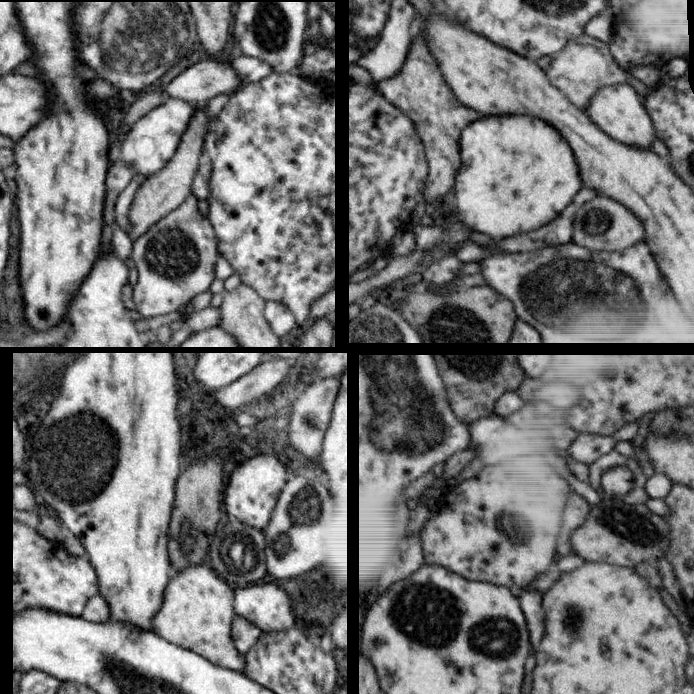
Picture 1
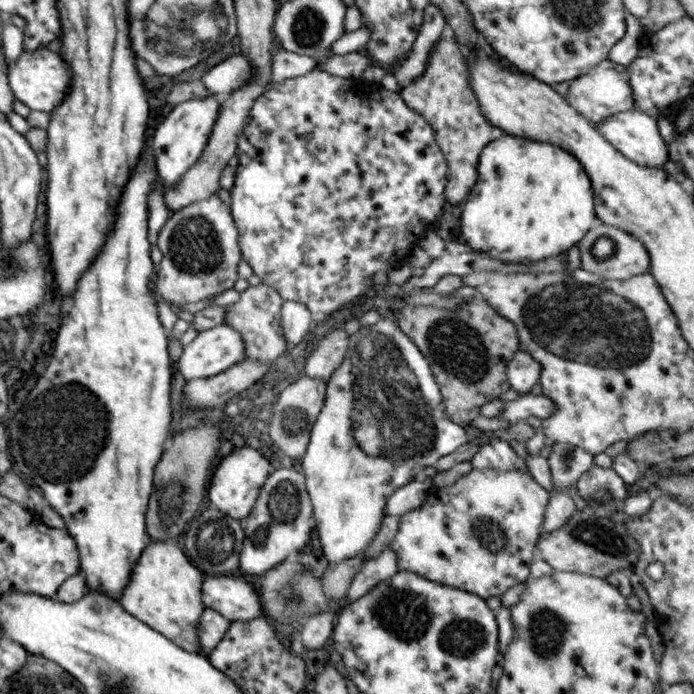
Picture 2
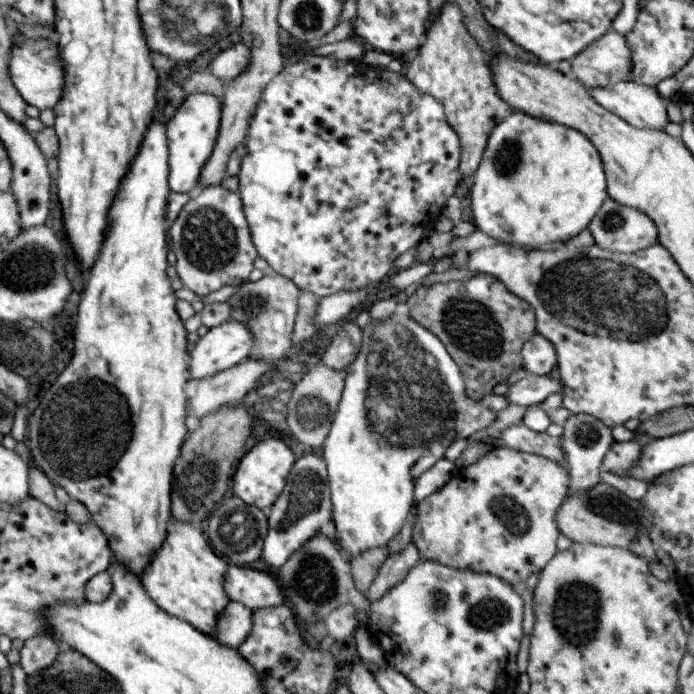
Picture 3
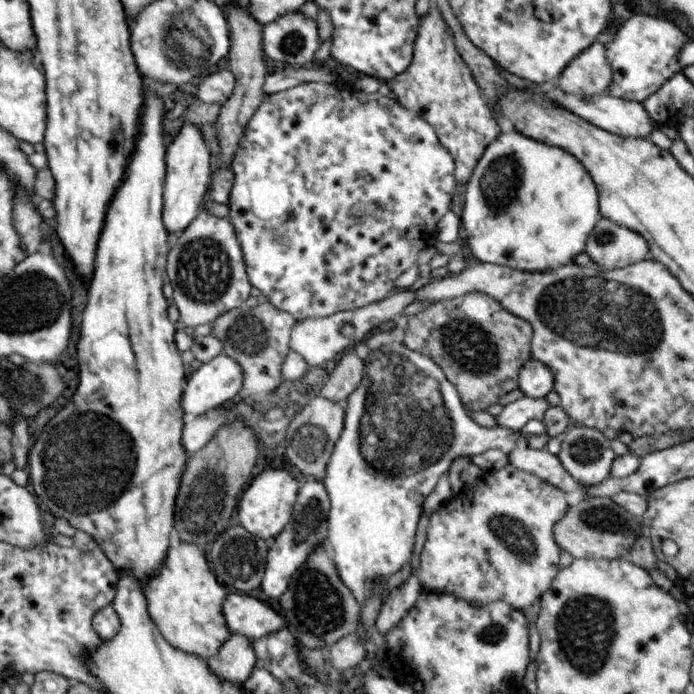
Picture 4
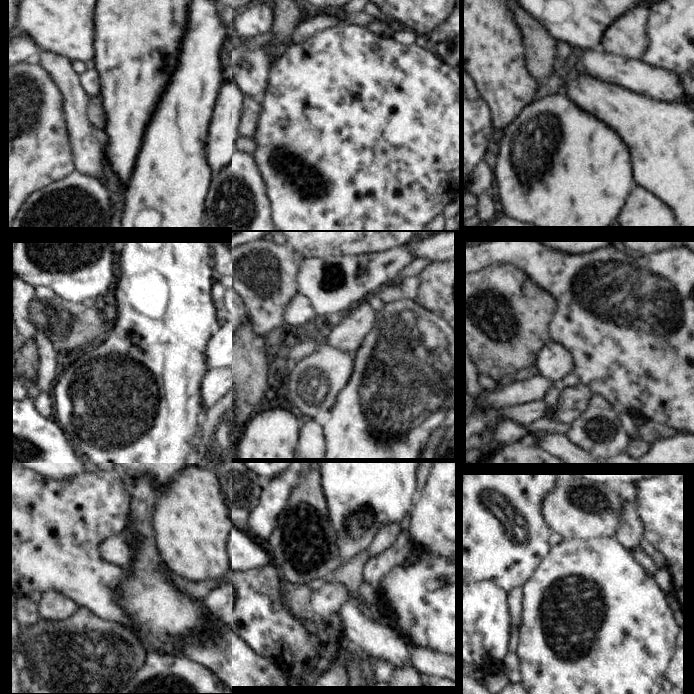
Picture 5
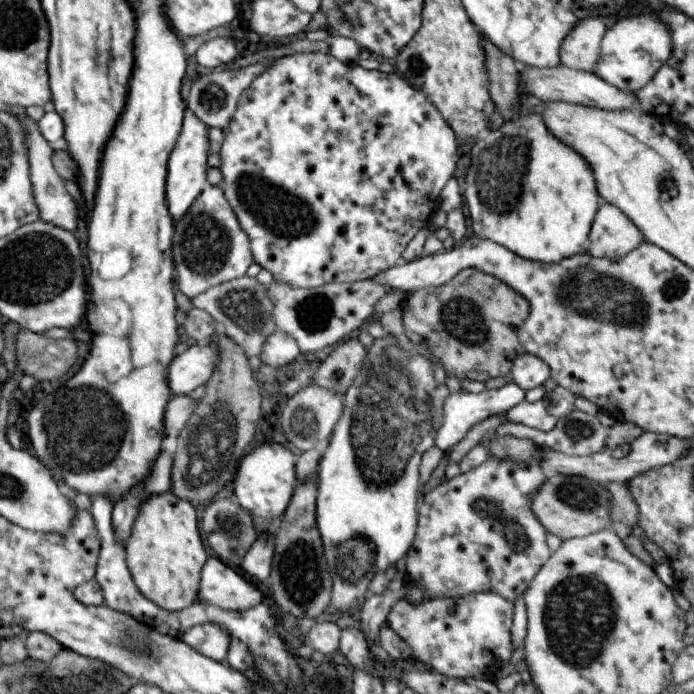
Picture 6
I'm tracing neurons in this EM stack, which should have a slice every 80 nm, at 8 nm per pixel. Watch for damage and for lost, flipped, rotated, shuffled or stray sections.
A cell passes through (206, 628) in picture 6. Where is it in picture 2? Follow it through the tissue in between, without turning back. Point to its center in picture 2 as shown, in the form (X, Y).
(213, 627)

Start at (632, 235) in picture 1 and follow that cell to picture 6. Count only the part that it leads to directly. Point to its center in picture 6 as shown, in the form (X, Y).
(612, 235)

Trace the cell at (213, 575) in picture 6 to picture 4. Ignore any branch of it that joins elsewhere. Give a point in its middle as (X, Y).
(247, 616)

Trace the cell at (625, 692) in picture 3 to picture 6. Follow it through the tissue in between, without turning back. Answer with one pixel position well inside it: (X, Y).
(603, 632)

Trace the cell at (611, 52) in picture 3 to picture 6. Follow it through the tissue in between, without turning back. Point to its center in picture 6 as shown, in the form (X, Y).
(580, 50)

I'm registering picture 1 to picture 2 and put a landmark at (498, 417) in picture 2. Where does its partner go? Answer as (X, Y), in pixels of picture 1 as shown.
(509, 410)

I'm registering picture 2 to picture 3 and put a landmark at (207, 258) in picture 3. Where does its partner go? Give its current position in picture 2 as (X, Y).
(192, 267)

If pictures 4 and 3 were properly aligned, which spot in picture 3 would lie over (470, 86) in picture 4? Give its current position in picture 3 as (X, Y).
(480, 65)

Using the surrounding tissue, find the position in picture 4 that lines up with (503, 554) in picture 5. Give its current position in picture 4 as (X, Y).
(513, 578)

